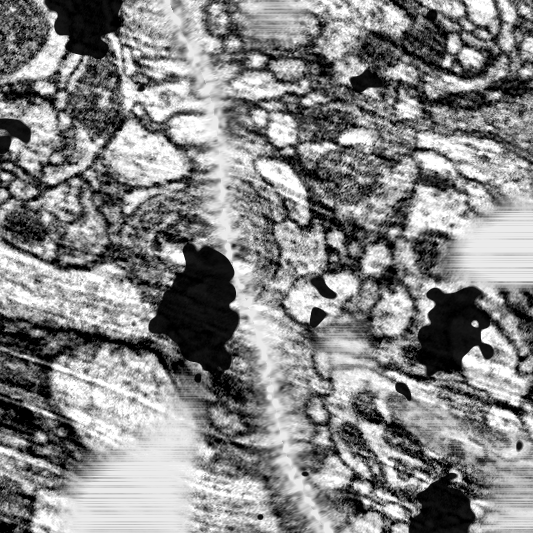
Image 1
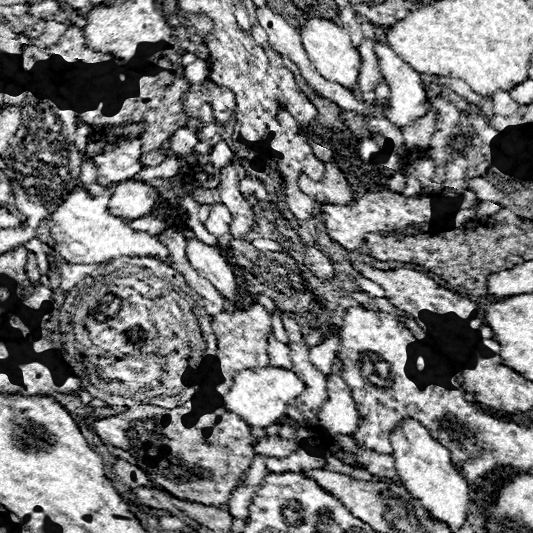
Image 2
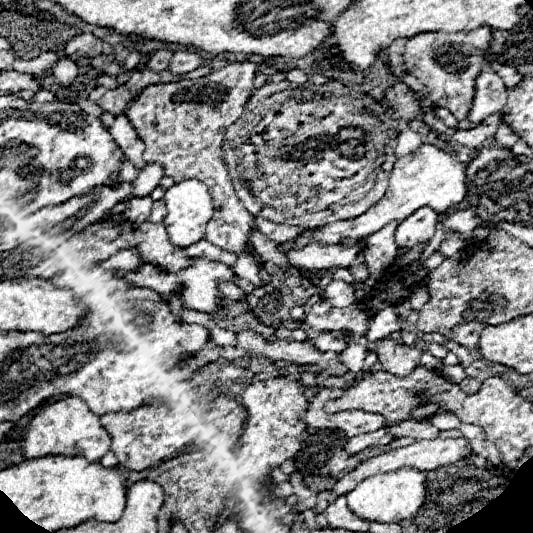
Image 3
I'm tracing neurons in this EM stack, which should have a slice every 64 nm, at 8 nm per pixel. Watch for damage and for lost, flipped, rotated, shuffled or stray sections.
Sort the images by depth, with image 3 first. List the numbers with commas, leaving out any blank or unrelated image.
3, 2, 1

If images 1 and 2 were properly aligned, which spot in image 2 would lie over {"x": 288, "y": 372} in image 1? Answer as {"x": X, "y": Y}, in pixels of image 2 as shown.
{"x": 225, "y": 469}

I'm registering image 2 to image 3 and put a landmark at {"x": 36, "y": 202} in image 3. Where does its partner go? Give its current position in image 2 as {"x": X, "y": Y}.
{"x": 353, "y": 526}

